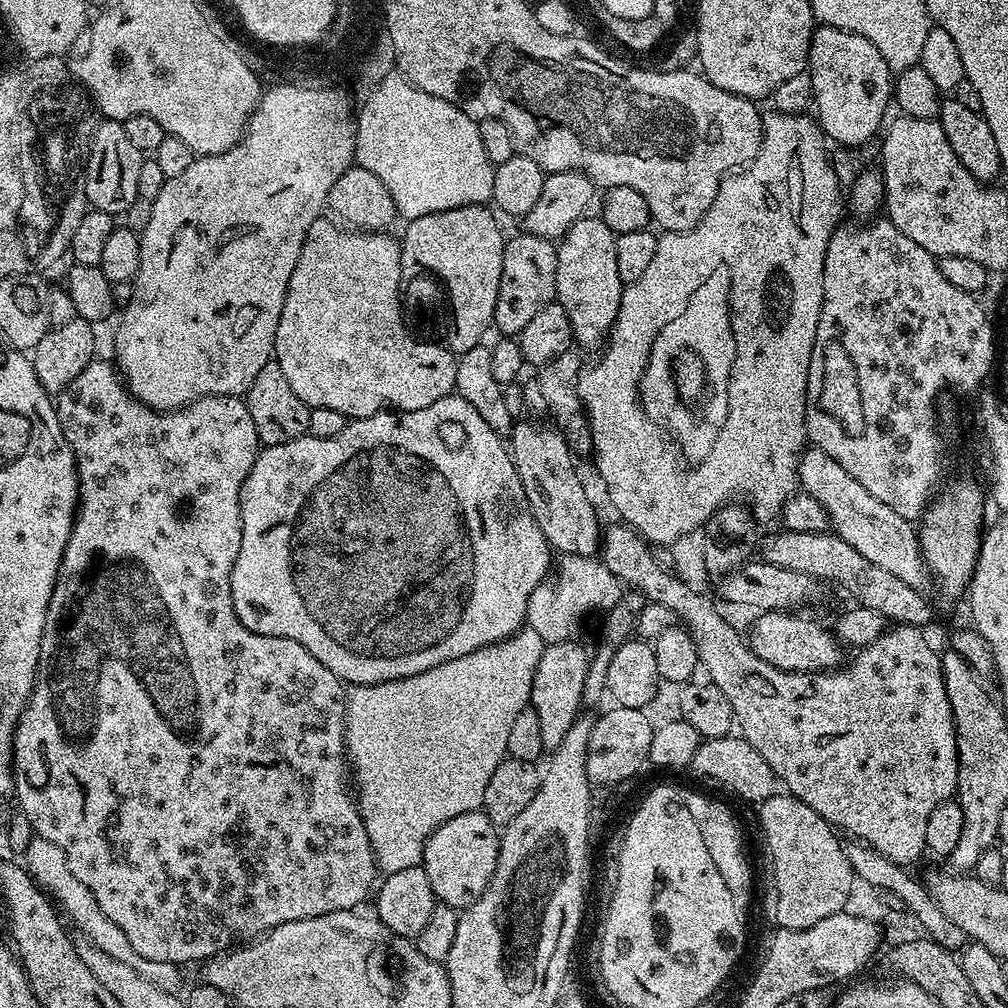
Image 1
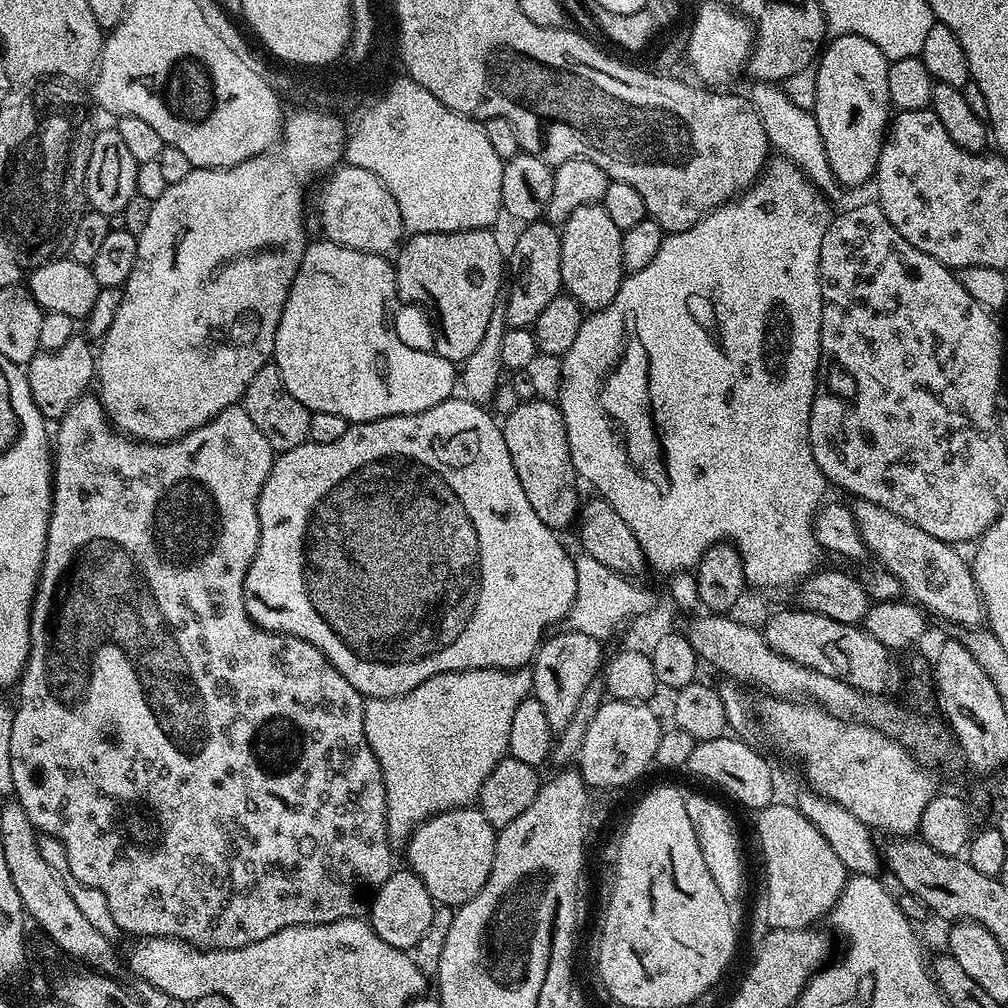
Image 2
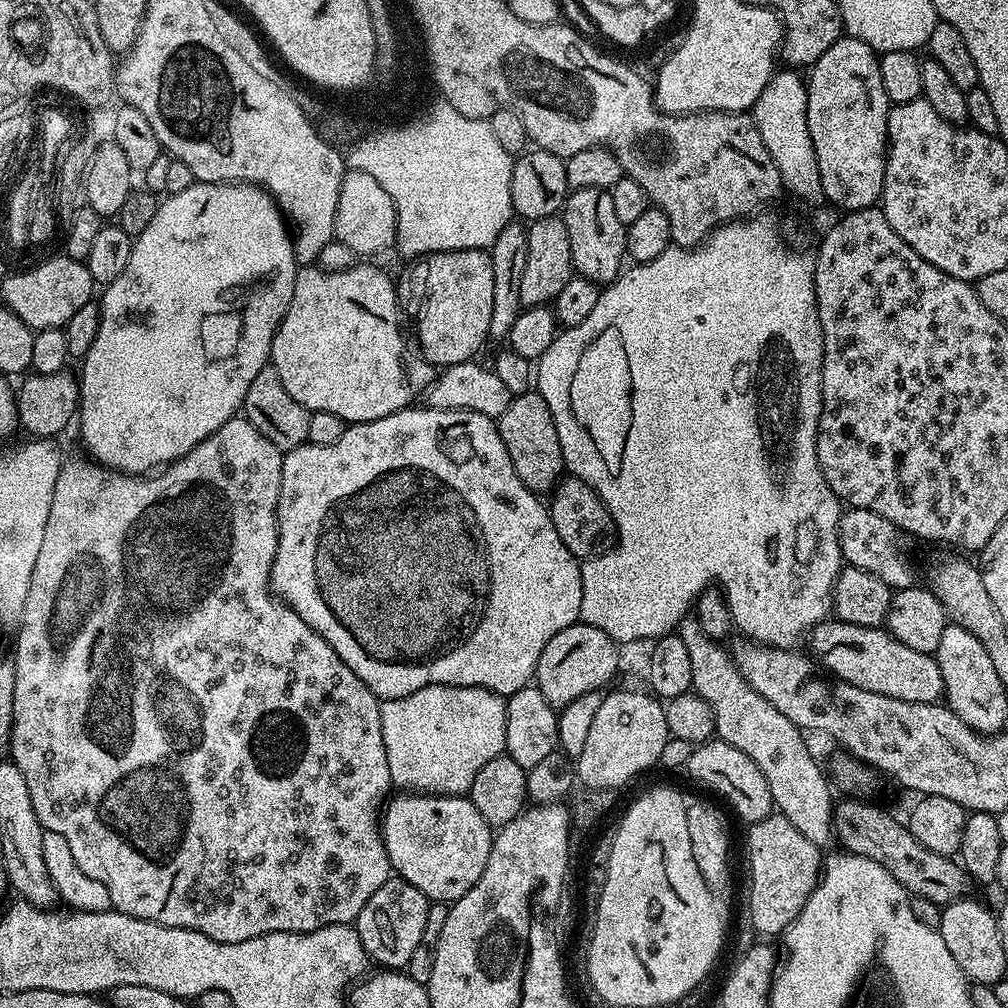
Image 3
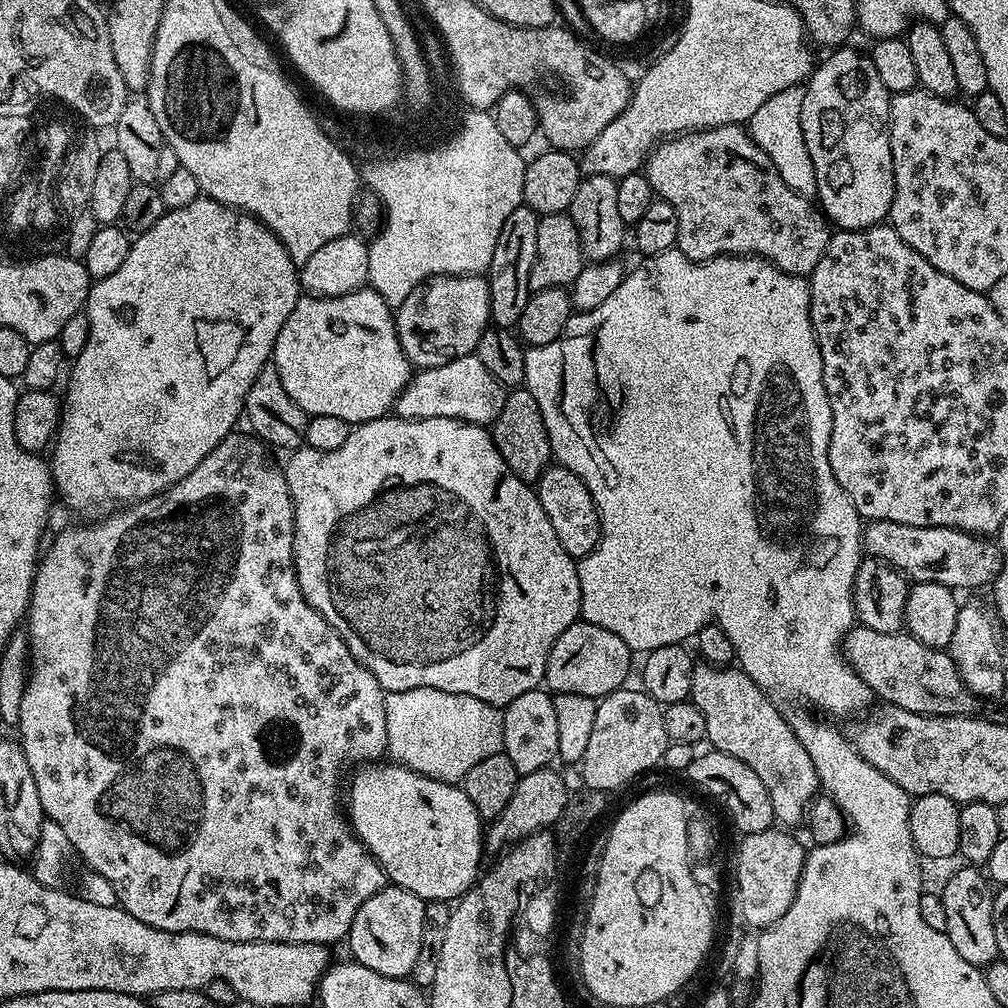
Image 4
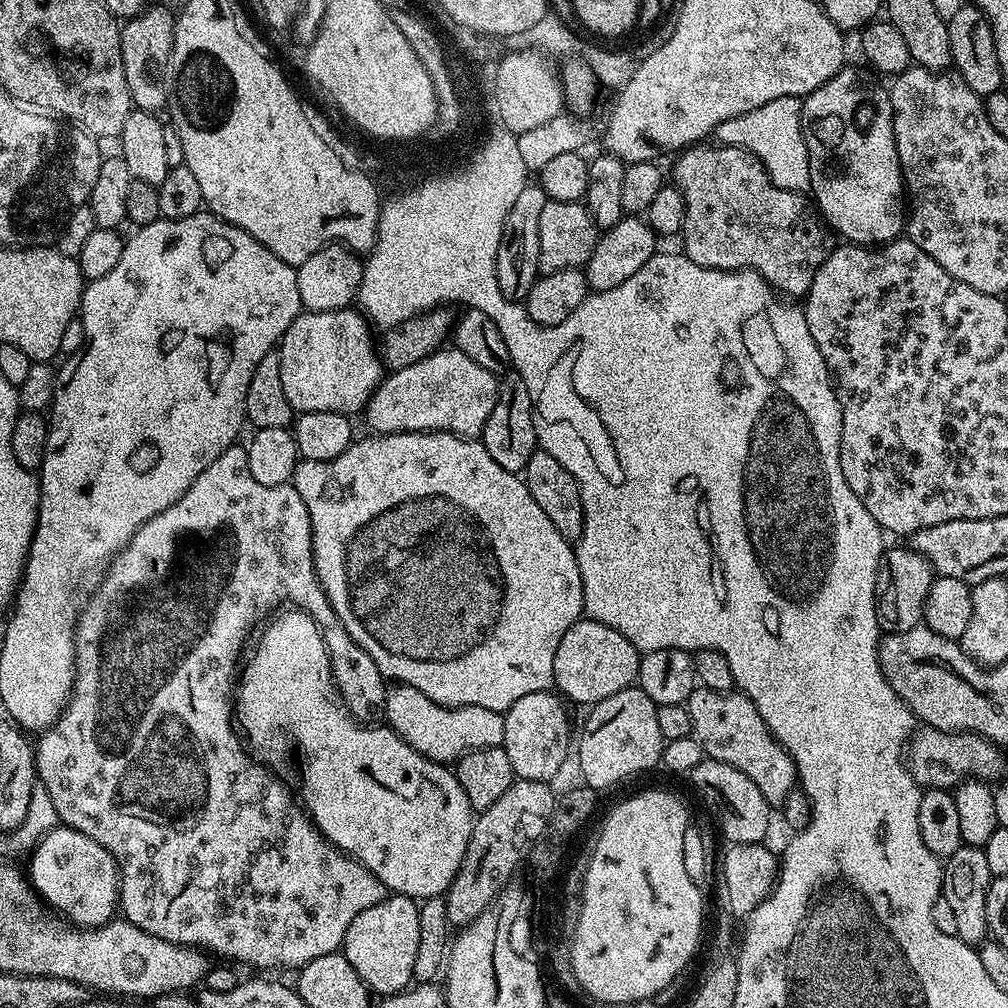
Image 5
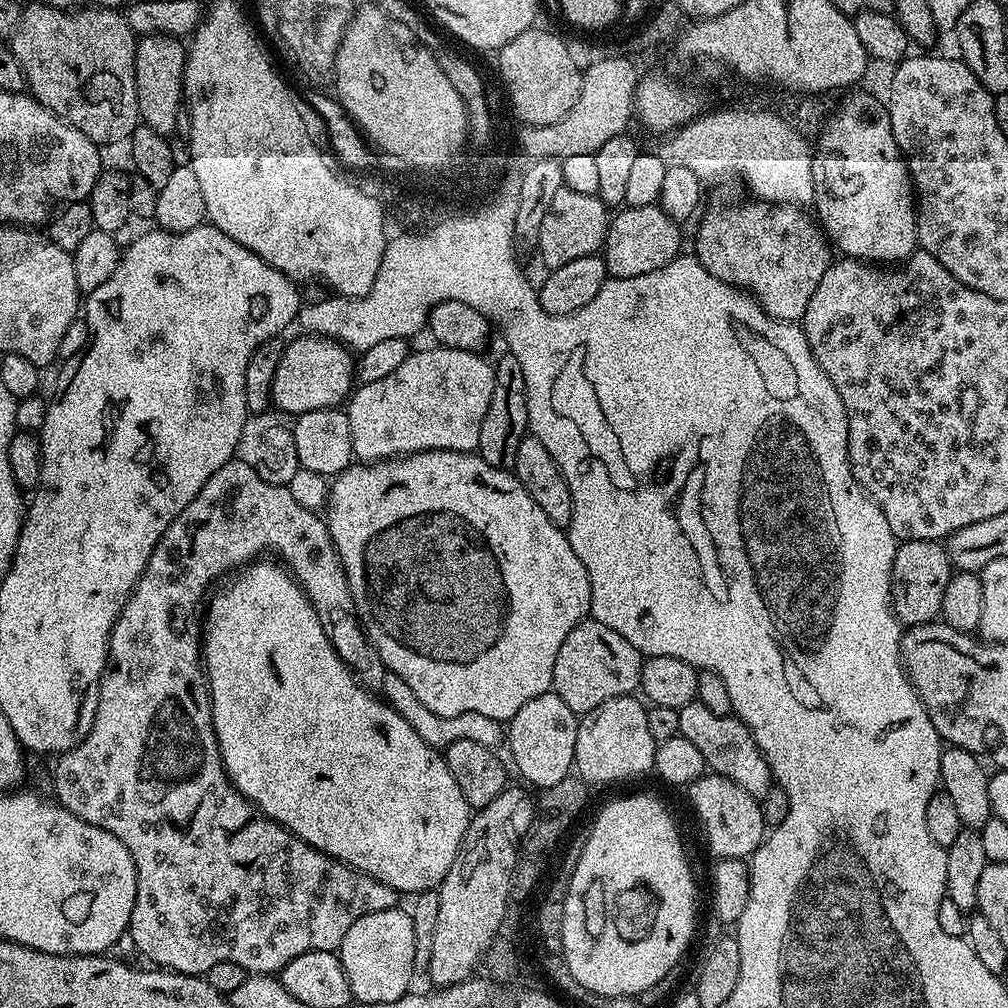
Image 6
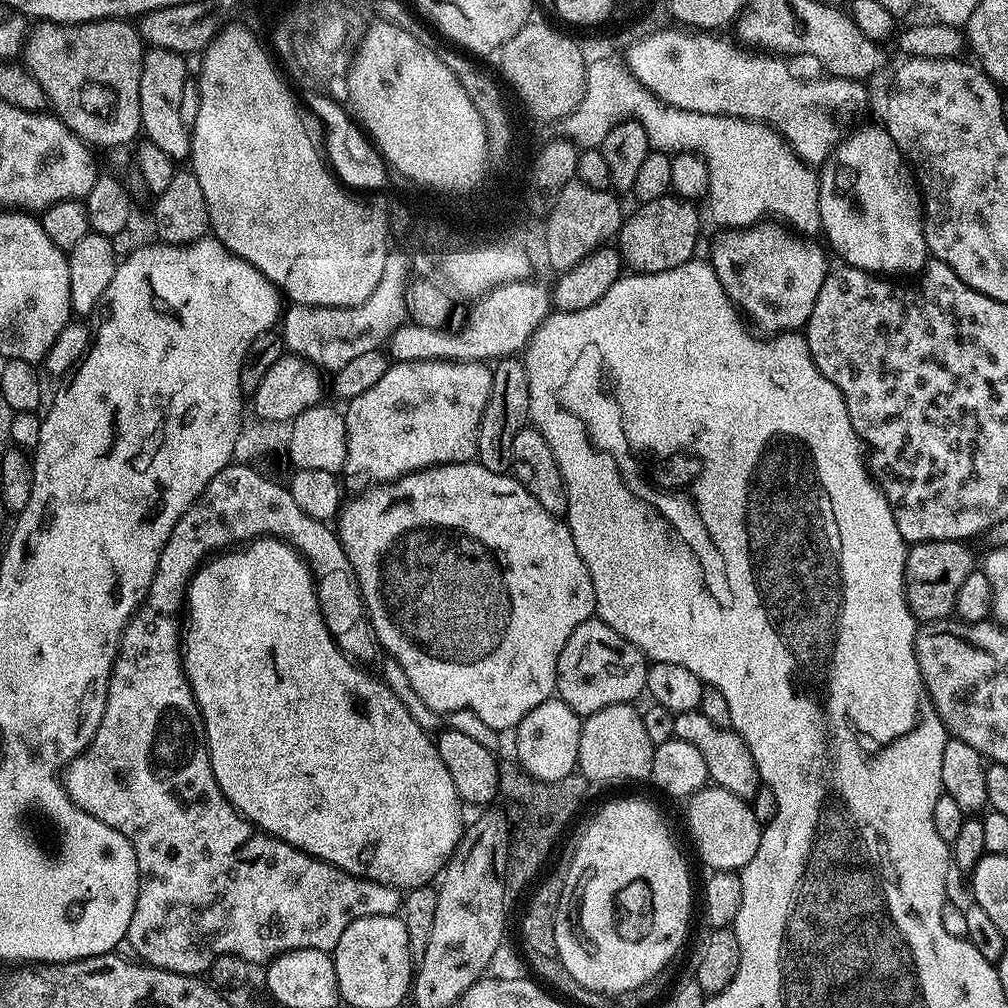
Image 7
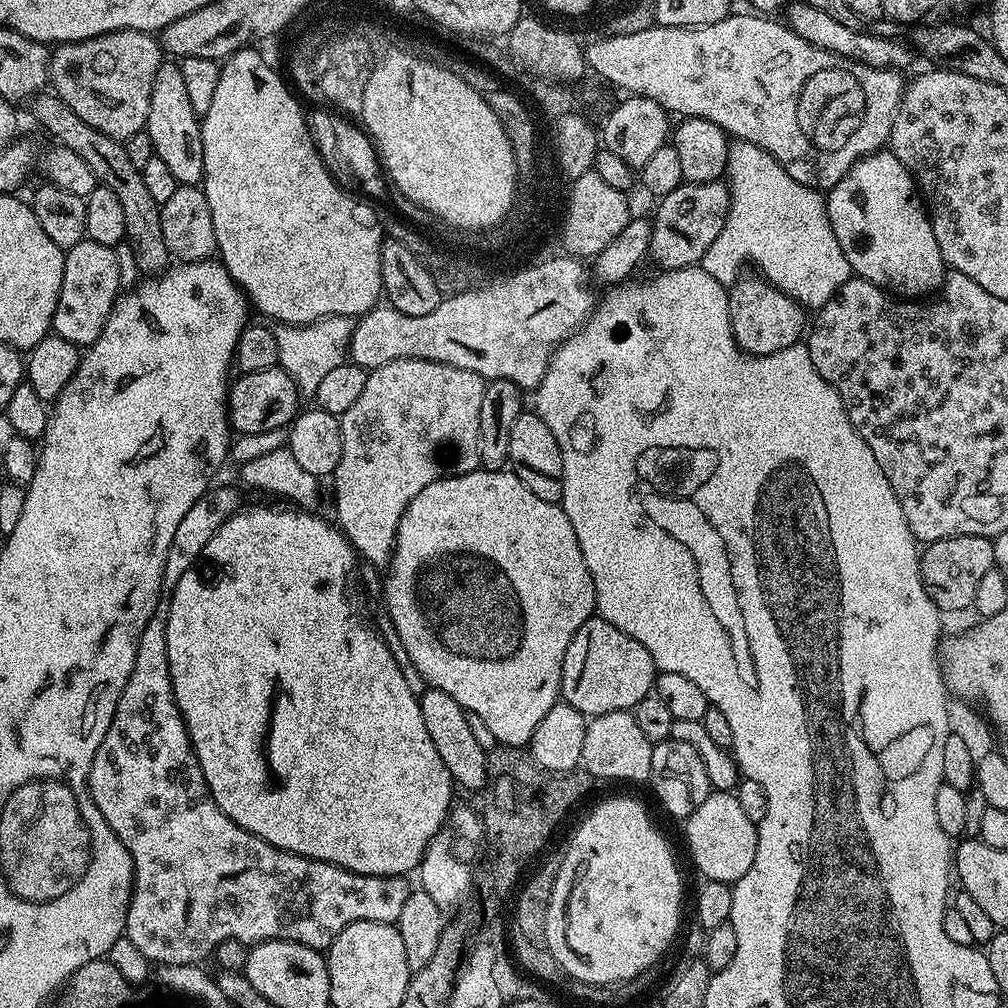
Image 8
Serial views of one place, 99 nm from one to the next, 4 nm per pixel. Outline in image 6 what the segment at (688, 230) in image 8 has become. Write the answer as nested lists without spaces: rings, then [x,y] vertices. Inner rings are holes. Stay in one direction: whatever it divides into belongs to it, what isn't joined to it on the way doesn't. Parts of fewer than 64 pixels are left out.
[[[659,203],[633,208],[624,206],[617,212],[620,213],[611,217],[608,236],[604,239],[602,249],[609,277],[634,278],[638,274],[650,274],[650,270],[658,270],[681,255],[681,225],[674,218],[670,218],[670,214],[662,211]]]

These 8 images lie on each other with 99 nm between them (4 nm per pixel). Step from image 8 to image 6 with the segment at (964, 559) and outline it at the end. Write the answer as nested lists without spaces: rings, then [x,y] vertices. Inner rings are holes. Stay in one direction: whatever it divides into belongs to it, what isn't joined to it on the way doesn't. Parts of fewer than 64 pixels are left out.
[[[906,540],[897,547],[892,567],[892,610],[901,625],[931,624],[939,617],[942,594],[953,574],[948,549],[938,540]]]

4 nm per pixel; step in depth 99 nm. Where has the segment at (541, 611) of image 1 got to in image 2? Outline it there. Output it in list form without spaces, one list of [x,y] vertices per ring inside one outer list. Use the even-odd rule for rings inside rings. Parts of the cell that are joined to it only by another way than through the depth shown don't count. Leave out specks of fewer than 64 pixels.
[[[580,554],[575,557],[576,562],[576,597],[572,608],[566,617],[566,624],[573,632],[590,634],[596,640],[607,641],[607,636],[616,632],[619,624],[627,625],[633,617],[640,616],[653,607],[652,596],[631,579],[620,573],[602,566],[602,562],[594,562],[594,558]]]

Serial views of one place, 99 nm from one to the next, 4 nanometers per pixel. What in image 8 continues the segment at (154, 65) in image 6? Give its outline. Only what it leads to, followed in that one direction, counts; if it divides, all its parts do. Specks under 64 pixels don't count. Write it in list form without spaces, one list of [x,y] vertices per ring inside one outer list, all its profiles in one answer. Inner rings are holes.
[[[161,63],[158,74],[154,74],[154,90],[150,90],[150,110],[146,131],[153,142],[155,156],[166,162],[170,174],[174,174],[177,185],[199,185],[204,178],[204,151],[202,150],[202,120],[196,115],[194,106],[186,94],[186,81],[182,78],[179,63]]]

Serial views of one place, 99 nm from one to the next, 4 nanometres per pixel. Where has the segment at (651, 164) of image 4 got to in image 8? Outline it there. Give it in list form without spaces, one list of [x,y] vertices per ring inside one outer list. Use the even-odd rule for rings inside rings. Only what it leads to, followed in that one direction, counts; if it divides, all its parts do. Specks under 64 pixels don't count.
[[[744,274],[728,288],[728,309],[730,326],[736,339],[736,345],[749,356],[769,356],[786,346],[797,343],[805,335],[805,309],[794,298],[759,275]]]

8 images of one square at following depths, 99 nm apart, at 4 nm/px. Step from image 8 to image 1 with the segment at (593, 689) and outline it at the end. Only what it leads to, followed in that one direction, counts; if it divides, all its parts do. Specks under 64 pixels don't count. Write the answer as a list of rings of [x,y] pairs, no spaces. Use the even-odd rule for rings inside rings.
[[[570,639],[547,645],[534,670],[530,706],[536,711],[541,721],[542,746],[545,750],[562,746],[562,738],[566,738],[570,726],[574,726],[576,717],[582,712],[584,703],[582,690],[586,686],[590,652],[589,649],[586,650],[576,643],[575,639]]]

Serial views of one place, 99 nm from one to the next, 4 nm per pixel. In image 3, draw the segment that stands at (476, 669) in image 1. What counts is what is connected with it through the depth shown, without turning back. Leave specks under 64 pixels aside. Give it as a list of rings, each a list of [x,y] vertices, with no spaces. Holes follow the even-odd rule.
[[[431,684],[409,696],[383,701],[380,706],[382,742],[386,742],[386,762],[390,762],[390,778],[393,785],[412,794],[468,794],[482,766],[491,759],[505,755],[507,709],[505,697],[497,692],[453,684]]]

